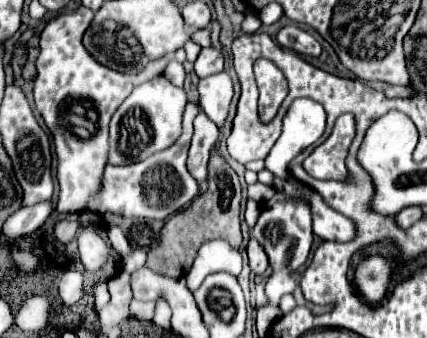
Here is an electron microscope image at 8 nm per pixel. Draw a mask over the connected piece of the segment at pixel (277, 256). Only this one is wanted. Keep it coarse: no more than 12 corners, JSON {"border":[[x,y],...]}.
{"border":[[284,192],[268,200],[252,236],[268,254],[270,306],[294,292],[308,260],[310,206]]}

